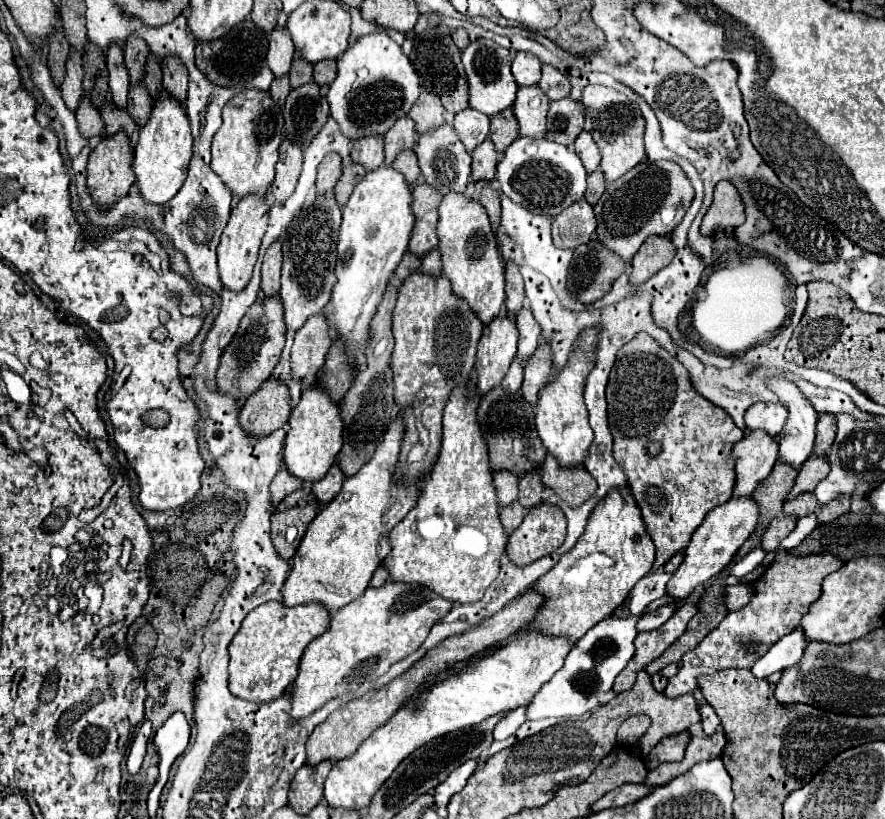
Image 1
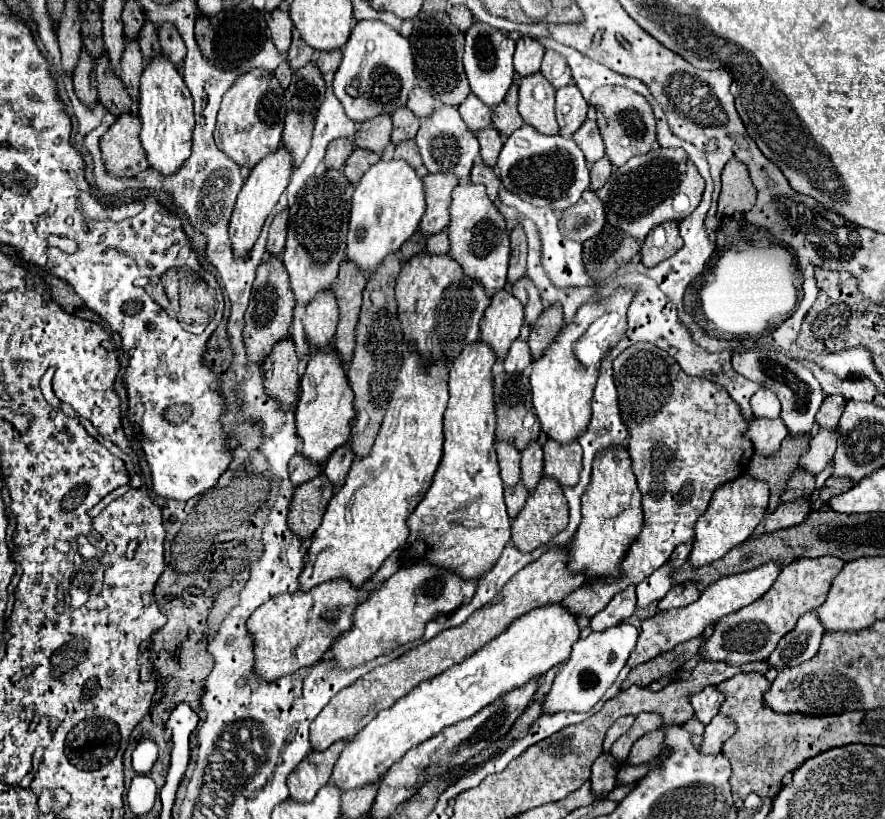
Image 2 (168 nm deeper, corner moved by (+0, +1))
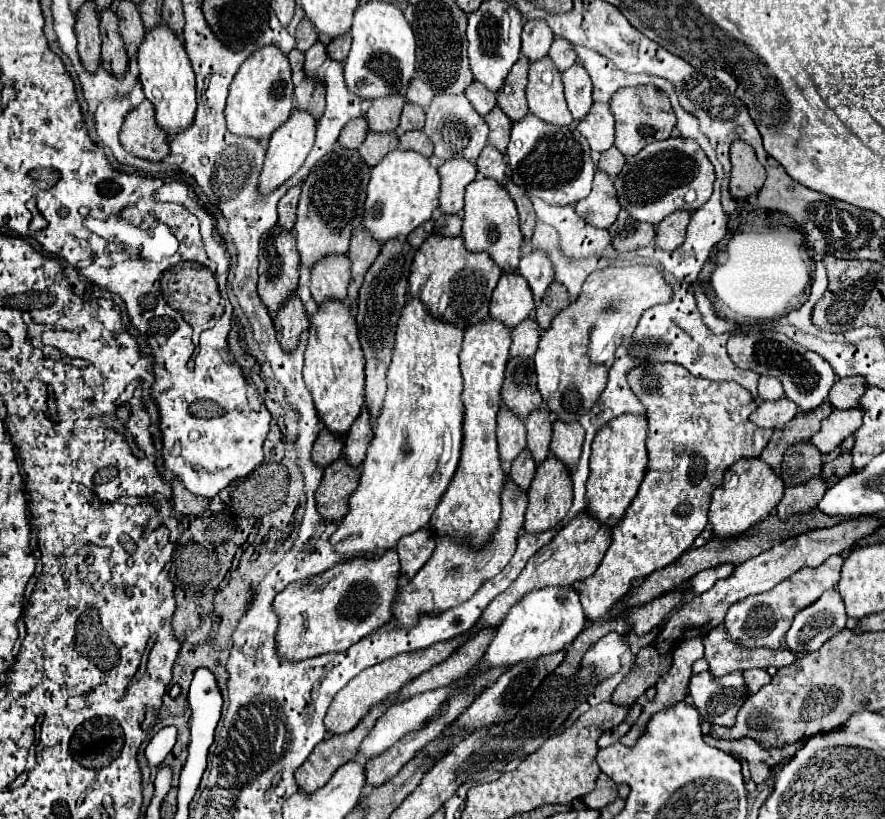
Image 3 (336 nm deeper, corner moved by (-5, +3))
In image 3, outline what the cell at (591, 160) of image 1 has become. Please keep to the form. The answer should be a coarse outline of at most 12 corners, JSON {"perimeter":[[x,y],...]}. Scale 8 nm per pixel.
{"perimeter":[[595,102],[577,130],[591,150],[613,146],[609,104]]}

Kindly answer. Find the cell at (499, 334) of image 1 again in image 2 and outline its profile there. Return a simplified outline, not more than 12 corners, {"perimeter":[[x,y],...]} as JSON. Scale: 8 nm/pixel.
{"perimeter":[[500,290],[480,322],[480,338],[504,360],[520,334],[524,306]]}

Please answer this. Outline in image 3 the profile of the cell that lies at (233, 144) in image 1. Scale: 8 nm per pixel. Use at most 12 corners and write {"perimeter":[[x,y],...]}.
{"perimeter":[[265,46],[229,86],[227,130],[267,140],[293,110],[287,56]]}

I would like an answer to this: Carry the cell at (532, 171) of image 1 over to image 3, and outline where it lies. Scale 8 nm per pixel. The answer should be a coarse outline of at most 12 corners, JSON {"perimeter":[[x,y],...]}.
{"perimeter":[[513,124],[511,180],[551,206],[591,192],[595,164],[575,128]]}

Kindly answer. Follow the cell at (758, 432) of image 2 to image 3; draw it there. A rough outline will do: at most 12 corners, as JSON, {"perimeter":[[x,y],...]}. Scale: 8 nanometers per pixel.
{"perimeter":[[787,398],[761,402],[751,422],[779,430],[797,416],[797,406]]}

